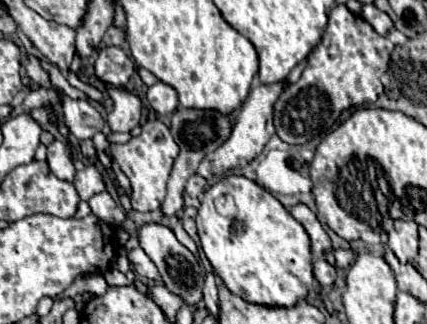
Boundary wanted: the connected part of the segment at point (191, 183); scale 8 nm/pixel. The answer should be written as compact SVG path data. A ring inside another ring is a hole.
M200 176L188 178L188 182L186 182L186 194L190 198L198 198L198 194L204 192L204 190L206 190L206 180L204 178L200 178Z

